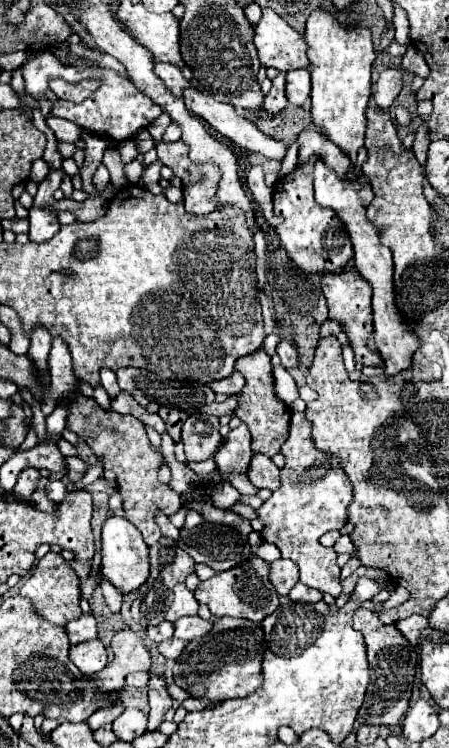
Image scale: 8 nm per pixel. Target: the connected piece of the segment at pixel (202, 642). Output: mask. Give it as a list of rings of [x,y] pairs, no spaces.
[[[221,617],[213,623],[213,629],[205,637],[187,643],[181,657],[173,665],[173,679],[195,699],[207,699],[215,703],[225,699],[243,699],[263,683],[263,653],[265,641],[259,625],[251,623],[249,619]]]

